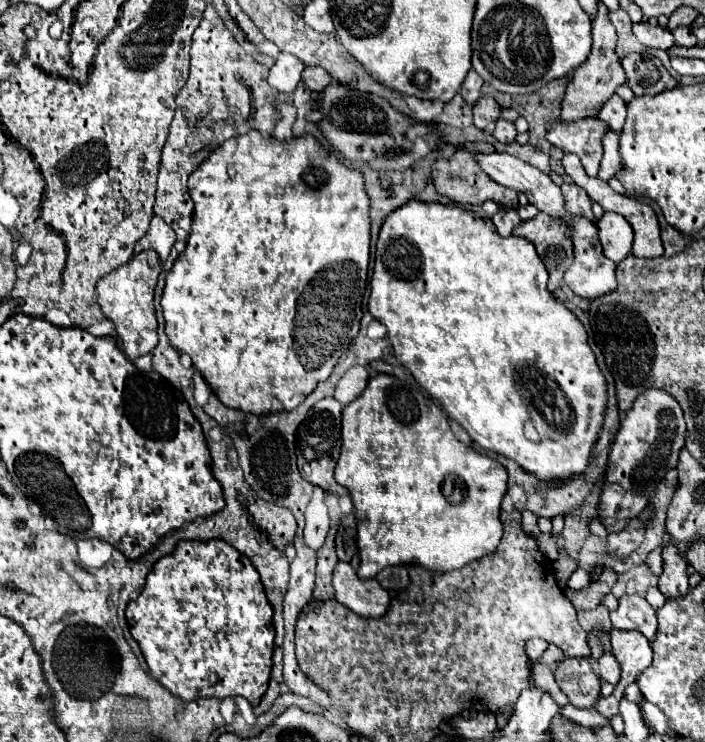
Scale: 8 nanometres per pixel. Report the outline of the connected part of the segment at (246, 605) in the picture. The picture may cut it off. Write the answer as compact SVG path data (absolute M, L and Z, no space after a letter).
M222 540L180 542L172 554L160 558L146 578L146 586L126 608L130 634L140 644L150 674L184 702L196 698L244 696L252 706L260 704L270 680L274 628L272 606L260 576L248 556Z

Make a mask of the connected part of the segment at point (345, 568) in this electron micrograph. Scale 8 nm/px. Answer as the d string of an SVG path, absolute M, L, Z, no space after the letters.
M348 562L336 564L332 584L336 590L336 600L360 616L378 618L388 610L390 594L380 586L380 582L376 578L360 580Z

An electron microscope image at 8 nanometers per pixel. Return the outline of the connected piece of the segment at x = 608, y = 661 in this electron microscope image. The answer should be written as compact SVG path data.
M606 650L600 658L598 658L598 676L602 678L602 682L610 682L610 684L618 684L620 680L620 666L616 662L616 658L612 656L610 650Z

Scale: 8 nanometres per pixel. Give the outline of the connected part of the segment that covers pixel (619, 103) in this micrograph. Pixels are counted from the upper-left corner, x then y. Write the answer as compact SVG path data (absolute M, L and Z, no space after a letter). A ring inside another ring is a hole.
M614 94L602 108L600 108L600 114L598 114L600 120L604 120L612 132L620 134L622 132L622 126L626 122L626 102Z

